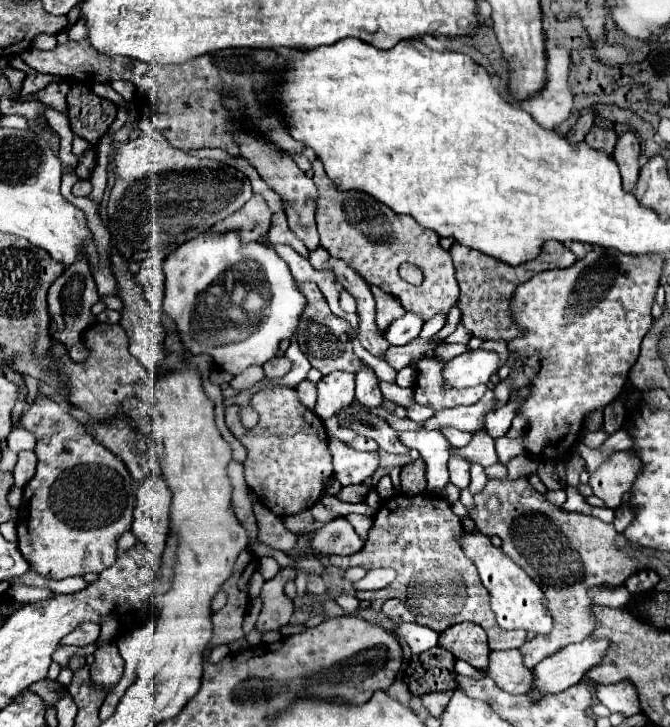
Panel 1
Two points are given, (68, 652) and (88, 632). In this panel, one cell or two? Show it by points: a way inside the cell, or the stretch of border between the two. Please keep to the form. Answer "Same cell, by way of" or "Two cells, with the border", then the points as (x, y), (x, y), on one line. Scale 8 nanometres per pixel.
Two cells, with the border (60, 644), (63, 646), (85, 647), (89, 646), (90, 644), (93, 644), (94, 642), (97, 642), (97, 640), (99, 639)

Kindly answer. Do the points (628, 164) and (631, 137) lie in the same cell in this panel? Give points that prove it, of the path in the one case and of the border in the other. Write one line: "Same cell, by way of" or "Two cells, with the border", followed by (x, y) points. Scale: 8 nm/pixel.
Same cell, by way of (625, 149)

